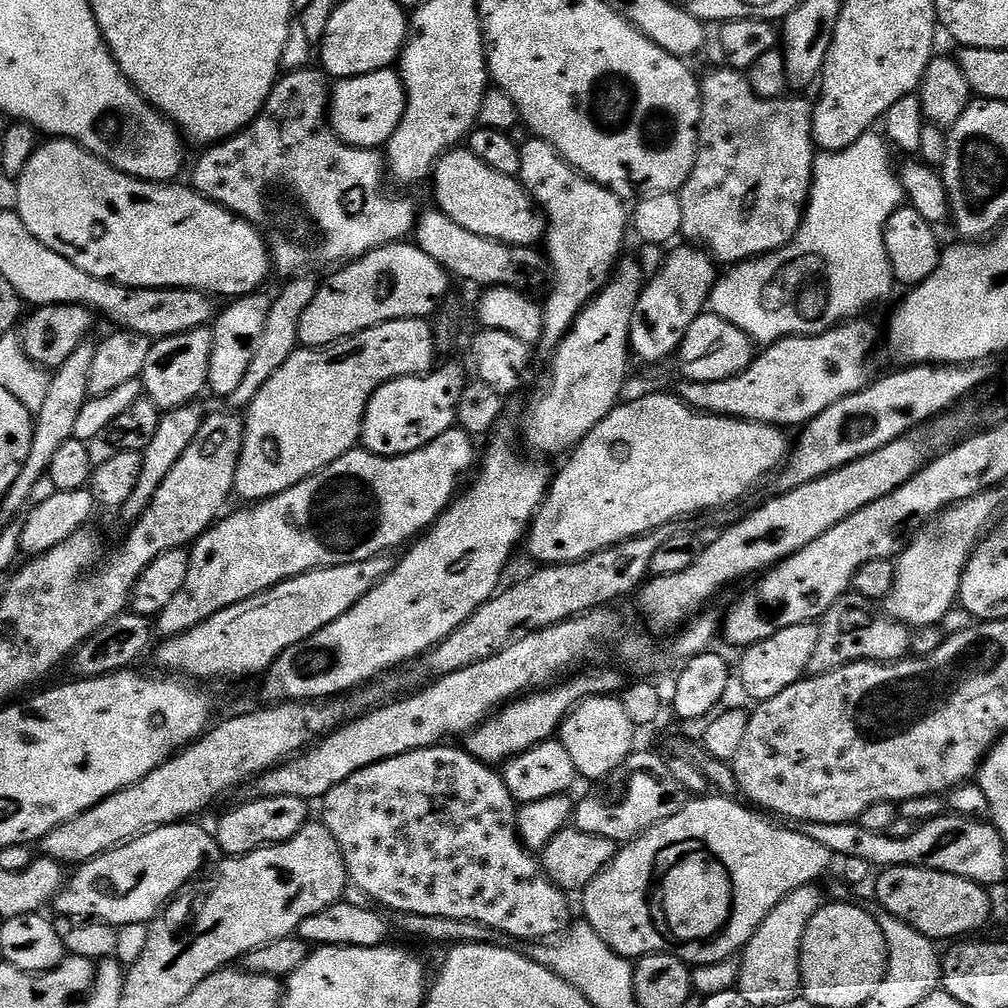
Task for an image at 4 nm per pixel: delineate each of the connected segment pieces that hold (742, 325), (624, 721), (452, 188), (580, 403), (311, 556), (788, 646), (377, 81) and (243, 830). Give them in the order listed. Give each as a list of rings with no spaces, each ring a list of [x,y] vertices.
[[[868,131],[862,134],[860,138],[848,148],[844,148],[841,152],[821,151],[817,155],[816,161],[812,164],[812,190],[808,193],[808,203],[804,210],[804,220],[800,223],[800,229],[794,234],[794,238],[784,248],[780,248],[776,252],[771,252],[765,256],[759,256],[756,260],[745,260],[743,264],[738,264],[727,269],[728,272],[719,277],[712,286],[712,294],[710,297],[711,315],[721,316],[726,322],[730,322],[734,326],[738,326],[738,330],[742,330],[747,334],[753,342],[760,346],[776,344],[779,340],[784,340],[787,336],[817,336],[823,332],[828,332],[836,327],[837,324],[845,323],[849,318],[855,317],[863,308],[871,306],[875,300],[880,300],[883,296],[888,296],[894,289],[894,281],[892,278],[892,267],[888,261],[886,254],[886,246],[884,245],[884,224],[896,212],[896,209],[905,203],[904,191],[898,179],[897,169],[892,169],[892,156],[889,145],[886,143],[883,135],[877,134],[875,131]]]
[[[609,694],[581,700],[560,723],[558,739],[570,753],[577,777],[584,779],[585,776],[591,782],[603,782],[611,772],[617,772],[632,755],[632,743],[635,742],[636,735],[638,729],[630,722],[622,702],[615,695]]]
[[[457,146],[440,157],[430,177],[430,184],[436,187],[437,201],[435,200],[435,203],[440,211],[445,212],[450,218],[454,218],[454,222],[458,222],[458,226],[466,226],[466,230],[470,230],[474,234],[489,236],[502,241],[503,244],[517,244],[523,248],[539,245],[539,240],[541,243],[545,239],[544,214],[528,195],[527,188],[520,183],[517,177],[498,174],[498,170],[486,166],[486,162],[482,162],[482,158],[478,158],[478,154],[474,154],[467,146]]]
[[[621,259],[613,277],[593,296],[591,302],[578,314],[572,329],[556,345],[551,353],[552,361],[548,364],[548,373],[540,380],[540,385],[532,392],[528,405],[524,408],[524,444],[540,458],[556,456],[559,452],[571,453],[580,444],[606,414],[610,414],[621,403],[625,395],[624,383],[628,380],[628,360],[630,361],[630,322],[640,297],[642,277],[639,259]]]
[[[457,426],[446,430],[446,434],[438,434],[434,442],[405,456],[376,456],[367,450],[353,450],[330,462],[330,466],[318,474],[298,482],[298,486],[269,500],[244,506],[241,512],[233,516],[225,515],[217,519],[191,545],[186,582],[170,606],[155,617],[155,631],[164,638],[177,636],[206,622],[206,618],[218,614],[218,610],[226,610],[226,606],[254,598],[254,594],[281,584],[283,580],[312,572],[315,568],[333,568],[383,556],[399,544],[407,545],[415,541],[436,523],[457,495],[460,475],[471,466],[476,456],[476,448],[472,444],[475,444],[473,437]]]
[[[815,623],[786,626],[786,630],[778,630],[778,634],[770,634],[770,638],[743,649],[740,684],[752,702],[778,698],[778,694],[782,694],[786,686],[794,686],[794,682],[804,679],[808,672],[810,654],[814,654],[814,645],[818,643],[819,633],[819,627]]]
[[[392,68],[337,80],[330,92],[332,130],[338,139],[346,144],[353,144],[355,148],[383,149],[394,130],[398,130],[398,122],[402,122],[407,101],[400,73]]]
[[[261,796],[252,798],[249,804],[240,804],[232,808],[214,827],[216,844],[225,857],[244,856],[269,844],[285,844],[294,838],[309,823],[309,801],[302,798],[285,796]]]

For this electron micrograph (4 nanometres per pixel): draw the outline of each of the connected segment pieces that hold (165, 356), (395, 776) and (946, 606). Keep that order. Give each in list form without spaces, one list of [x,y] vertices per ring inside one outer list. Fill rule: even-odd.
[[[208,326],[157,339],[146,357],[142,377],[142,388],[147,399],[161,410],[193,403],[197,399],[195,396],[207,389],[211,349],[212,330]]]
[[[444,747],[419,748],[378,762],[374,766],[366,766],[366,770],[358,770],[358,774],[350,774],[346,782],[338,782],[334,790],[330,790],[323,796],[322,823],[330,830],[330,834],[334,834],[334,842],[338,842],[340,853],[346,862],[351,887],[363,894],[373,905],[381,904],[381,906],[376,905],[381,909],[389,908],[390,911],[400,912],[399,914],[404,916],[437,916],[478,922],[482,926],[493,928],[501,937],[513,936],[516,940],[528,940],[527,942],[548,942],[567,932],[573,919],[572,912],[568,909],[569,897],[544,873],[541,861],[524,847],[524,842],[516,830],[518,805],[513,800],[510,790],[506,790],[503,775],[495,767],[473,758],[463,747]]]
[[[1000,490],[979,492],[974,498],[966,498],[962,502],[953,504],[951,508],[945,508],[943,512],[939,512],[937,516],[933,516],[931,520],[915,529],[914,539],[899,556],[895,557],[894,584],[888,597],[882,601],[882,611],[885,616],[900,624],[907,624],[909,629],[940,626],[945,623],[943,620],[947,618],[952,604],[954,608],[957,603],[960,594],[960,578],[964,573],[966,562],[972,557],[977,544],[984,539],[1001,515],[999,512],[1004,508],[1002,493],[1003,491]]]

